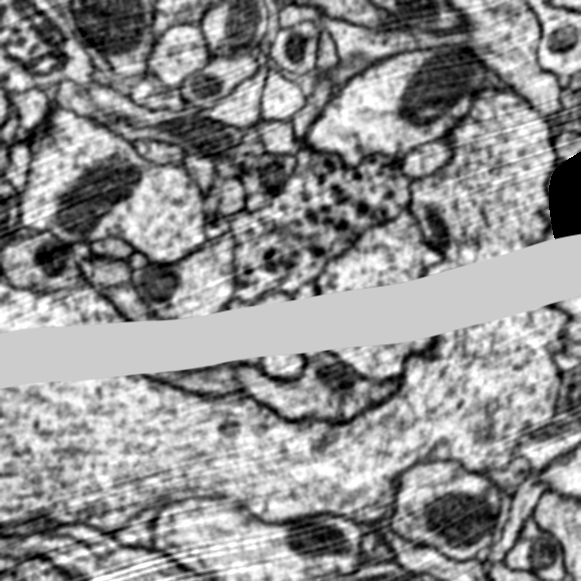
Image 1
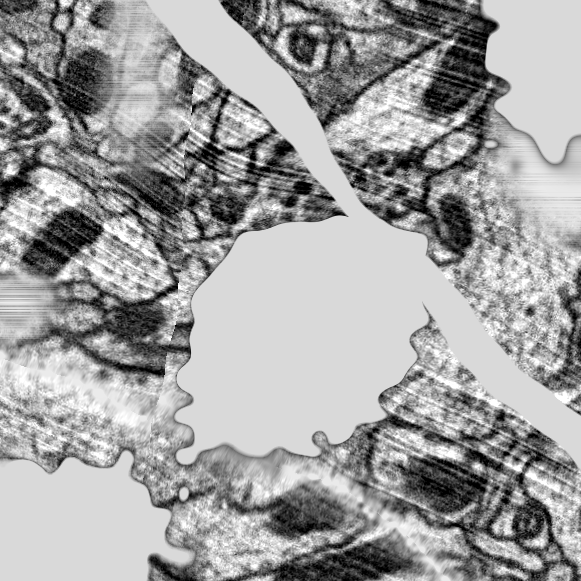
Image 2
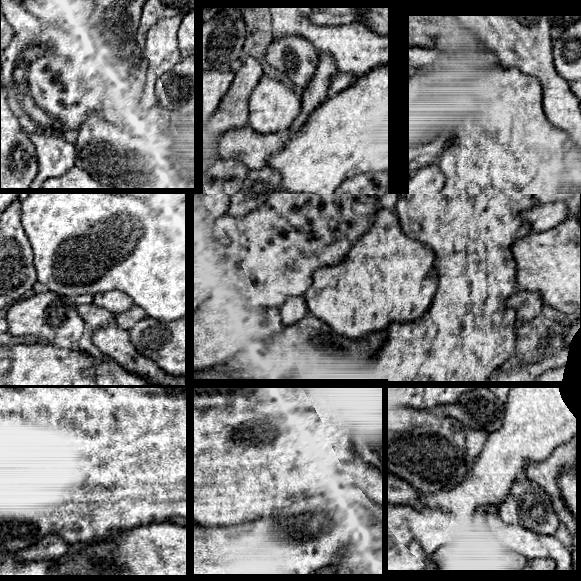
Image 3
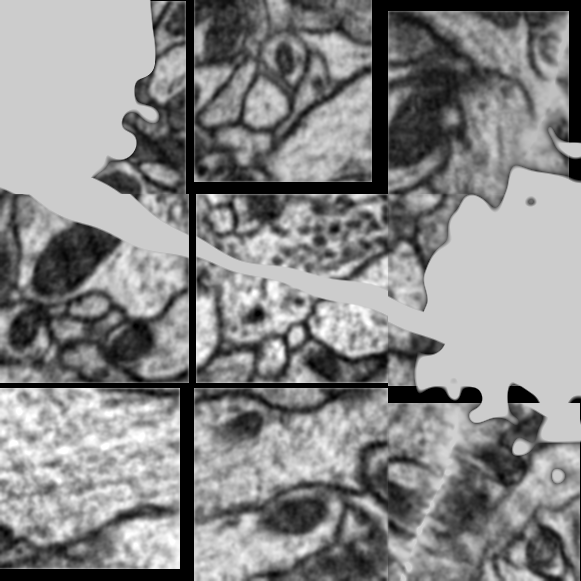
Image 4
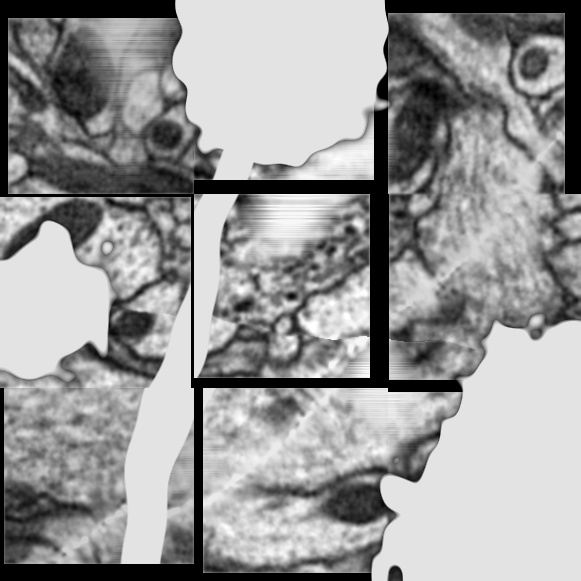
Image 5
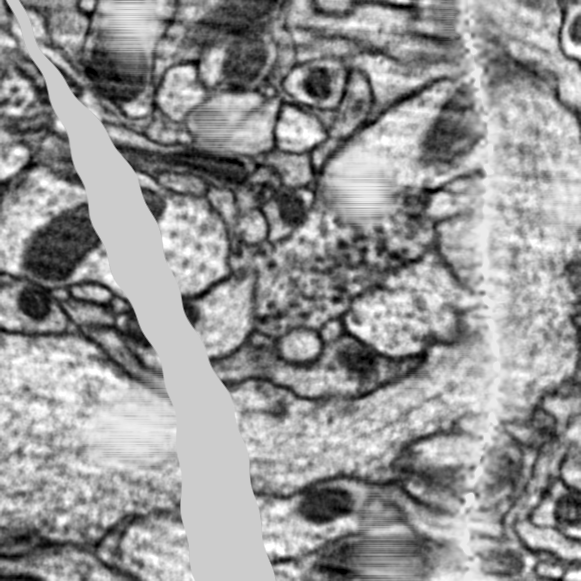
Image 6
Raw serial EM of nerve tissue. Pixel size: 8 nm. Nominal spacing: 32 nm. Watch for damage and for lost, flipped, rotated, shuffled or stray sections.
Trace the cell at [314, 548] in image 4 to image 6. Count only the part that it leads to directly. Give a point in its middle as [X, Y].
[173, 554]

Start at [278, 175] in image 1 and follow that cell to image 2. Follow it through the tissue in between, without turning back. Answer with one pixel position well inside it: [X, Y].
[213, 212]

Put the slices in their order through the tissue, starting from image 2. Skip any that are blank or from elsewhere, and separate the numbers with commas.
2, 1, 6, 5, 4, 3

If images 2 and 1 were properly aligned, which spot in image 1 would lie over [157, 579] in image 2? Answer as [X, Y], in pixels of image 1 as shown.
[167, 570]

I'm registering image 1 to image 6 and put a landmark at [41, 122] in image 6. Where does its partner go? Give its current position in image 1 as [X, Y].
[49, 63]

